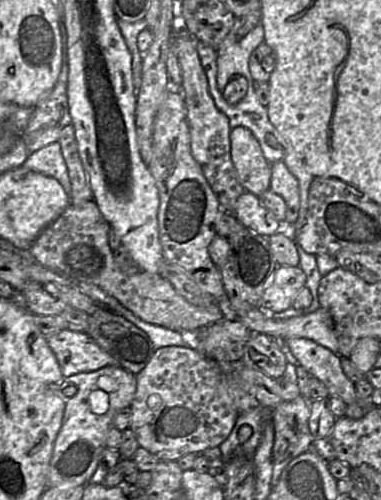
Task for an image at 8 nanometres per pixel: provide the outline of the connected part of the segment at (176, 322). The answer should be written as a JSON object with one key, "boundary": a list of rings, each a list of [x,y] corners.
{"boundary":[[[94,200],[82,205],[69,204],[63,213],[40,233],[29,251],[41,265],[75,281],[100,287],[147,323],[178,332],[200,332],[206,326],[227,317],[219,306],[202,308],[191,304],[158,273],[140,270],[129,276],[121,272],[114,262],[109,246],[109,231],[110,225]]]}

